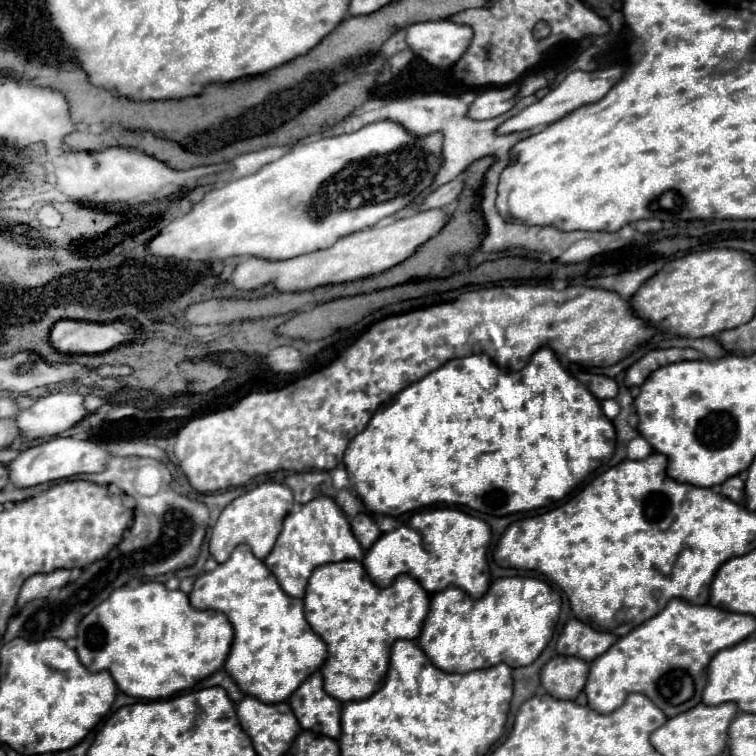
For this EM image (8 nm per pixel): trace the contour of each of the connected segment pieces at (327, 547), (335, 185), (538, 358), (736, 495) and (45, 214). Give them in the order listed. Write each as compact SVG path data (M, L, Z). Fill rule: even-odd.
M318 496L306 504L298 512L290 512L282 522L282 532L266 556L264 564L274 572L282 590L292 598L304 598L306 582L316 566L328 562L342 562L342 560L362 560L364 550L360 548L358 540L354 538L350 524L342 512L342 508L330 496Z
M392 120L368 124L352 134L302 144L286 156L262 166L258 172L208 192L204 200L194 204L186 216L176 218L156 238L152 238L148 250L156 256L178 260L212 260L246 254L268 260L284 260L320 248L330 248L330 244L336 244L342 236L370 228L382 218L414 204L442 166L440 150L442 136L438 136L438 132L426 138L410 136L402 124Z
M540 348L538 352L532 354L528 364L522 370L504 370L498 364L494 364L486 354L474 354L466 356L460 360L450 360L442 368L430 372L422 380L410 384L404 388L388 406L378 410L372 420L368 422L366 430L360 432L350 444L348 444L348 476L352 486L356 488L356 494L364 500L366 508L374 514L386 514L386 516L400 516L404 512L420 511L430 507L430 504L444 502L444 504L458 504L458 506L468 506L472 510L478 510L482 514L490 516L508 516L514 512L524 512L524 510L534 510L548 506L550 502L562 500L568 492L572 492L590 472L594 472L600 464L608 462L612 458L616 446L616 430L612 422L606 418L606 414L600 408L600 400L574 376L570 376L562 364L558 362L556 354L552 348ZM458 440L478 440L478 452L470 452L470 444L462 448Z
M734 476L734 478L728 478L722 486L720 486L722 494L734 502L744 502L744 482Z
M44 206L44 208L38 212L38 220L40 220L44 226L54 228L54 226L58 226L58 224L60 224L62 214L60 214L54 206Z

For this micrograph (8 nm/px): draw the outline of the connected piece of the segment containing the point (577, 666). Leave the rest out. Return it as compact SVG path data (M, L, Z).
M554 656L548 660L540 672L540 682L544 690L558 700L574 700L588 676L588 662L576 656Z

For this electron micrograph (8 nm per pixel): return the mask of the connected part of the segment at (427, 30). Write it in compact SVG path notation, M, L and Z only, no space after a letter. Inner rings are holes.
M452 20L420 22L406 28L408 46L436 68L454 66L470 46L474 32Z

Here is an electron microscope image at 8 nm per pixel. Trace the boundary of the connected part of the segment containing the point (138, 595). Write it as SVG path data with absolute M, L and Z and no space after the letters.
M142 582L136 588L116 588L102 604L98 604L98 608L82 618L76 634L76 652L90 672L108 670L124 694L144 700L160 700L191 689L194 682L218 672L230 652L232 636L232 624L222 612L196 610L188 604L188 596L182 590L168 590L160 582Z

